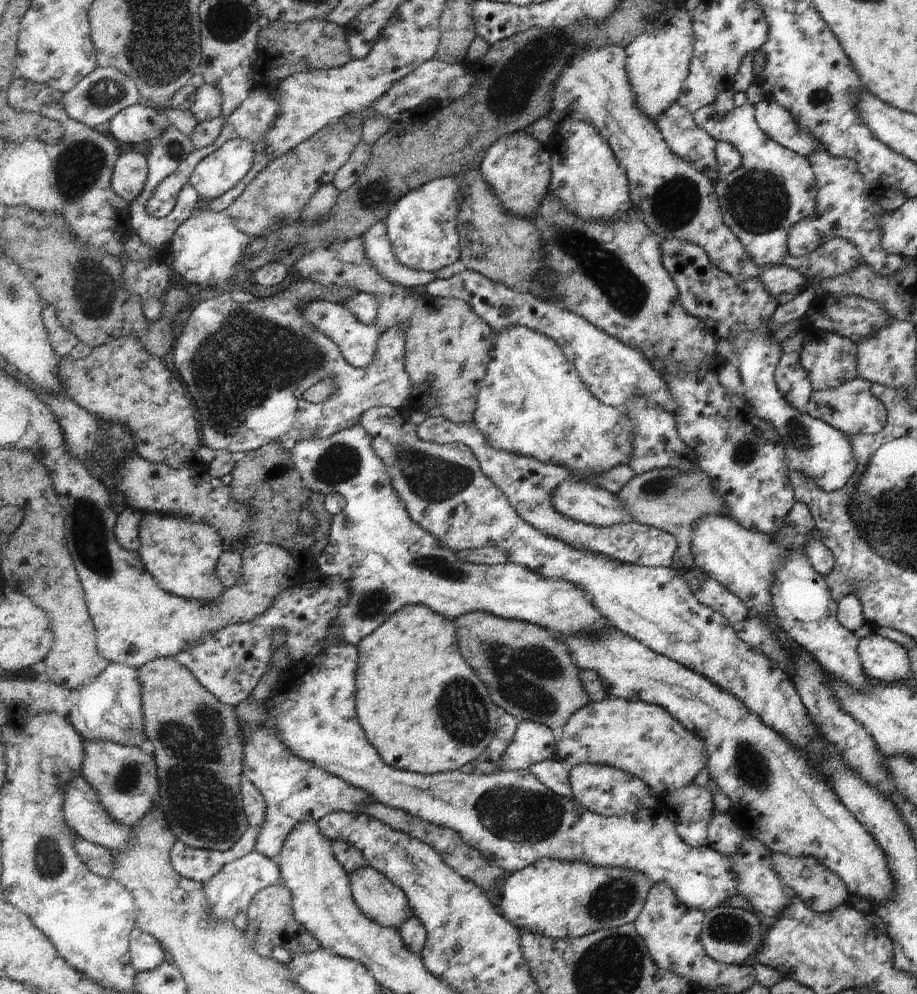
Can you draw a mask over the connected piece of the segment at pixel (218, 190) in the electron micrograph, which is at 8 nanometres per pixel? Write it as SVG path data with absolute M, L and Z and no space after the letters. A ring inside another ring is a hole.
M240 138L229 141L214 155L208 156L202 161L196 168L190 183L198 191L200 201L210 203L237 188L255 168L258 152L259 150L254 141Z

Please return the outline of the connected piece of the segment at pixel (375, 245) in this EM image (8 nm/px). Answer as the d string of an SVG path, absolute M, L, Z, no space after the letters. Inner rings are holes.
M384 221L376 224L362 238L368 259L374 264L380 275L389 282L408 290L430 285L438 279L435 273L416 271L398 261Z

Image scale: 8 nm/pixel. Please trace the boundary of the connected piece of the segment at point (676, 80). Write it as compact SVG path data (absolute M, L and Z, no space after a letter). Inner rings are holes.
M682 6L669 7L657 21L650 33L640 36L627 49L628 73L639 98L639 106L652 119L657 120L683 96L691 76L695 57L695 22L693 12Z

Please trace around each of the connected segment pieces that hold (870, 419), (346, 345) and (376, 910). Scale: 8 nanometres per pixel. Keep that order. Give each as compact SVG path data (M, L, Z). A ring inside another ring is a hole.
M857 377L855 380L844 382L837 388L813 391L809 402L804 406L804 413L811 418L823 421L844 435L874 435L884 429L887 422L887 411L880 400L870 393L871 383Z
M318 300L310 305L305 304L305 319L308 320L317 330L330 336L340 346L345 358L357 368L368 369L377 360L377 353L383 332L376 322L374 325L366 325L355 316L355 313L344 304L330 303L329 301Z
M362 868L351 880L358 905L379 924L401 930L415 916L407 893L377 869Z

